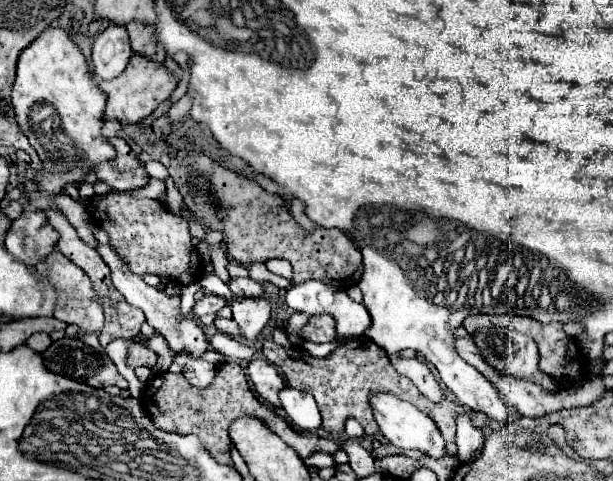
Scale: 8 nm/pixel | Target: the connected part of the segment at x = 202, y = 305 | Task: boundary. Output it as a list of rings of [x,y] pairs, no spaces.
[[[206,295],[206,297],[202,297],[200,301],[196,301],[196,305],[194,305],[194,315],[196,317],[202,317],[202,315],[206,315],[206,313],[218,313],[222,307],[226,305],[226,299],[224,297],[218,297],[218,295]]]

